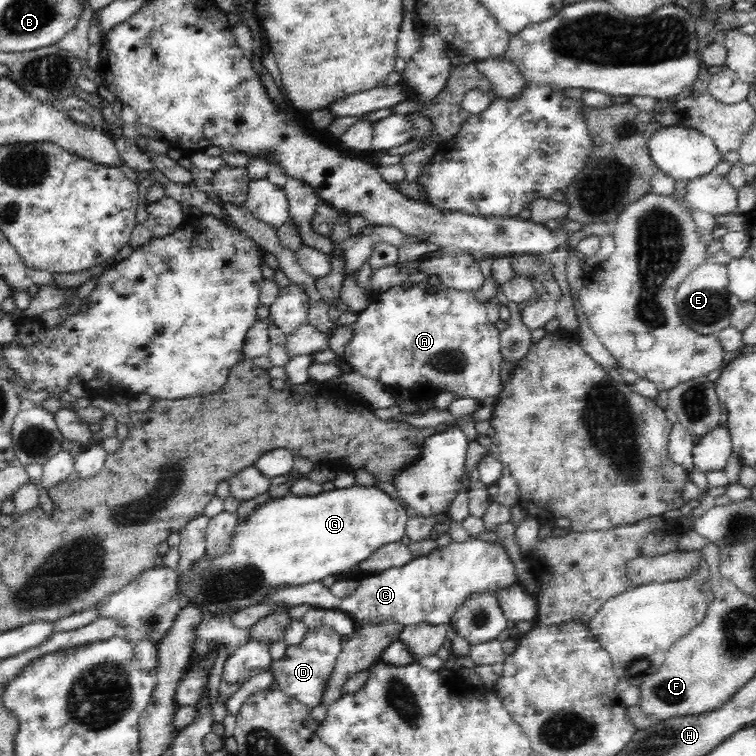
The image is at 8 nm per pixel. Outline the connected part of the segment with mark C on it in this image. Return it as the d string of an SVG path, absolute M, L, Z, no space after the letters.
M469 538L463 542L452 541L445 547L437 546L427 555L415 557L404 566L369 574L358 582L350 596L344 598L334 596L328 587L318 581L274 589L263 603L285 604L288 607L307 604L342 610L356 622L400 622L402 627L418 622L440 625L449 624L456 608L474 592L497 591L514 584L518 584L518 580L506 549L498 541L488 543Z

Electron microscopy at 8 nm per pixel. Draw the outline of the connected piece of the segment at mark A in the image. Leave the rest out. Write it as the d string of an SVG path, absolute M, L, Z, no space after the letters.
M431 284L398 285L372 296L368 306L357 313L357 320L351 324L353 336L345 346L345 362L358 374L379 380L391 389L410 389L419 383L425 388L453 392L456 399L468 397L481 402L488 396L499 396L504 388L500 381L504 357L500 331L488 321L485 303L479 302L472 292L453 289L428 292L430 287Z

